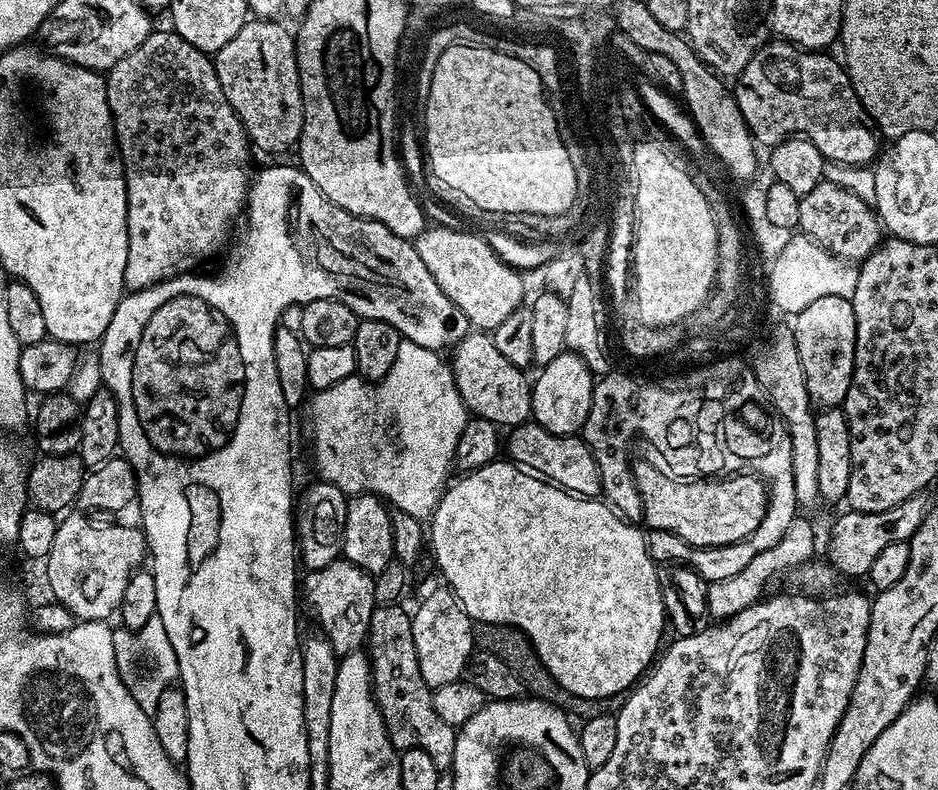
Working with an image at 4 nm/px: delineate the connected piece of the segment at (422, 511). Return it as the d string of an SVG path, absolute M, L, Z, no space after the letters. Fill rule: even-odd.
M401 339L398 358L394 366L384 376L384 386L373 386L357 374L334 382L334 386L321 388L312 400L312 456L316 459L319 479L325 484L338 486L345 494L369 491L373 494L381 490L384 471L388 468L388 496L386 500L392 508L401 508L414 518L427 521L441 495L449 483L448 471L453 471L458 438L468 425L470 413L462 402L458 390L452 383L452 369L439 351L418 346L418 342ZM388 428L388 448L380 441L380 435Z

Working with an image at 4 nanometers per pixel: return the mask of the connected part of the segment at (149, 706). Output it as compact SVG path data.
M152 616L141 629L117 627L112 637L114 662L118 666L118 678L122 678L122 686L130 690L130 698L134 698L144 712L151 714L158 706L158 698L162 698L166 689L173 687L174 677L178 673L178 658L174 654L174 646L170 646L166 626L162 626L162 618Z

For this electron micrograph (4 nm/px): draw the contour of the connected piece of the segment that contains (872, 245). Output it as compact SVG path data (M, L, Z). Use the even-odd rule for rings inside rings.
M820 180L818 186L810 190L810 194L801 196L800 209L802 218L799 231L840 260L865 260L882 243L882 225L875 207L863 202L854 202L852 193L834 182Z

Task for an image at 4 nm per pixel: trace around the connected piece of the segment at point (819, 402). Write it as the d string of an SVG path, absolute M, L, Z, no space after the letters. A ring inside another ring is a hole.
M818 298L818 302L810 302L806 310L795 313L792 333L798 346L798 358L802 358L802 374L804 385L810 394L813 405L821 409L835 408L843 405L846 390L850 390L850 378L854 370L854 350L856 349L856 323L851 300L834 298Z

